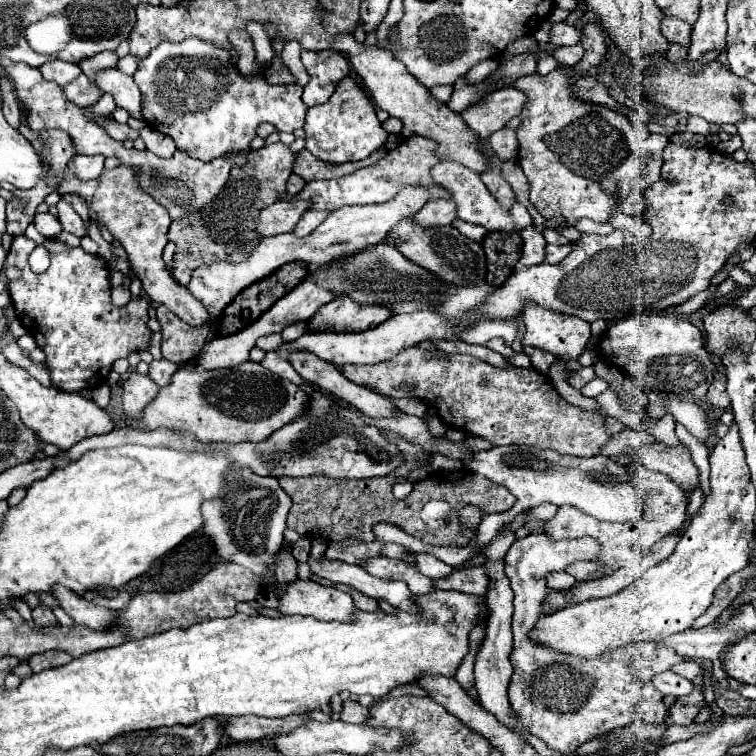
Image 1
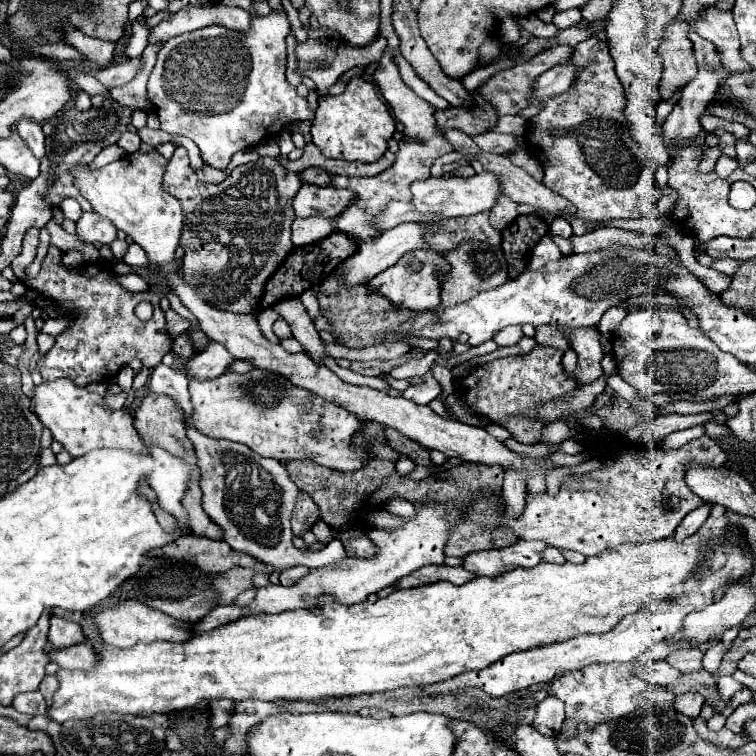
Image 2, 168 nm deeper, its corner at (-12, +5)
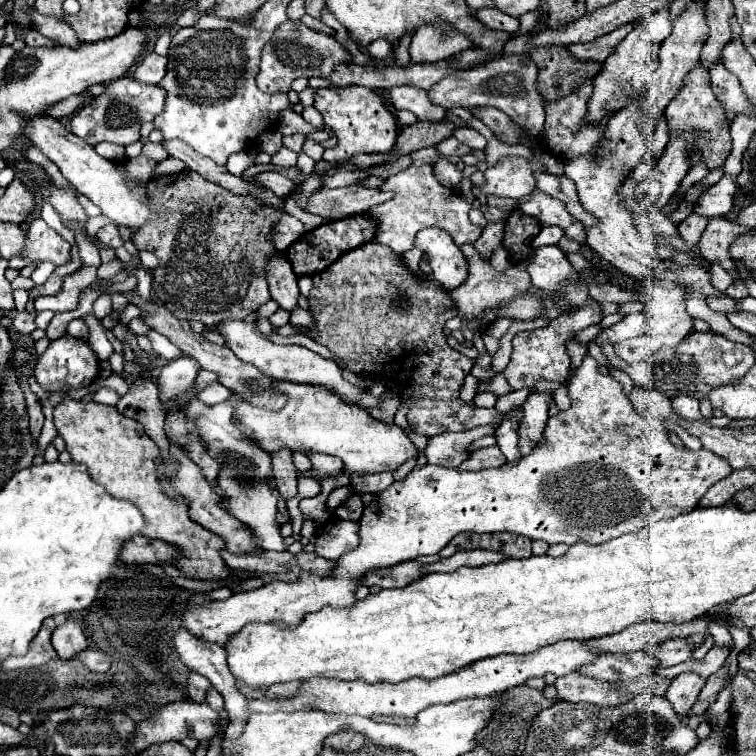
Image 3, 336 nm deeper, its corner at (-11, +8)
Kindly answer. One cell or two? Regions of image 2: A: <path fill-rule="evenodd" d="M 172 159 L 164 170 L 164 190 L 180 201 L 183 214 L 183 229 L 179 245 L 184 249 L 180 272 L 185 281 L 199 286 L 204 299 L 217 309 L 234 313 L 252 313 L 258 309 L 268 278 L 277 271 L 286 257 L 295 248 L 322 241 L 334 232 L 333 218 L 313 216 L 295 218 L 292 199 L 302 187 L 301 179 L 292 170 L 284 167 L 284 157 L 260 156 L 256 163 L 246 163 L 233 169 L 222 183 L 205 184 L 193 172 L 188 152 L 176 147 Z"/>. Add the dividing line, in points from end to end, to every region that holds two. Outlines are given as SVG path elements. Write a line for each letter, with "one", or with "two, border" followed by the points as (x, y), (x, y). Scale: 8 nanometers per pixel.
A: two, border (294, 217), (290, 225), (290, 239), (295, 247)

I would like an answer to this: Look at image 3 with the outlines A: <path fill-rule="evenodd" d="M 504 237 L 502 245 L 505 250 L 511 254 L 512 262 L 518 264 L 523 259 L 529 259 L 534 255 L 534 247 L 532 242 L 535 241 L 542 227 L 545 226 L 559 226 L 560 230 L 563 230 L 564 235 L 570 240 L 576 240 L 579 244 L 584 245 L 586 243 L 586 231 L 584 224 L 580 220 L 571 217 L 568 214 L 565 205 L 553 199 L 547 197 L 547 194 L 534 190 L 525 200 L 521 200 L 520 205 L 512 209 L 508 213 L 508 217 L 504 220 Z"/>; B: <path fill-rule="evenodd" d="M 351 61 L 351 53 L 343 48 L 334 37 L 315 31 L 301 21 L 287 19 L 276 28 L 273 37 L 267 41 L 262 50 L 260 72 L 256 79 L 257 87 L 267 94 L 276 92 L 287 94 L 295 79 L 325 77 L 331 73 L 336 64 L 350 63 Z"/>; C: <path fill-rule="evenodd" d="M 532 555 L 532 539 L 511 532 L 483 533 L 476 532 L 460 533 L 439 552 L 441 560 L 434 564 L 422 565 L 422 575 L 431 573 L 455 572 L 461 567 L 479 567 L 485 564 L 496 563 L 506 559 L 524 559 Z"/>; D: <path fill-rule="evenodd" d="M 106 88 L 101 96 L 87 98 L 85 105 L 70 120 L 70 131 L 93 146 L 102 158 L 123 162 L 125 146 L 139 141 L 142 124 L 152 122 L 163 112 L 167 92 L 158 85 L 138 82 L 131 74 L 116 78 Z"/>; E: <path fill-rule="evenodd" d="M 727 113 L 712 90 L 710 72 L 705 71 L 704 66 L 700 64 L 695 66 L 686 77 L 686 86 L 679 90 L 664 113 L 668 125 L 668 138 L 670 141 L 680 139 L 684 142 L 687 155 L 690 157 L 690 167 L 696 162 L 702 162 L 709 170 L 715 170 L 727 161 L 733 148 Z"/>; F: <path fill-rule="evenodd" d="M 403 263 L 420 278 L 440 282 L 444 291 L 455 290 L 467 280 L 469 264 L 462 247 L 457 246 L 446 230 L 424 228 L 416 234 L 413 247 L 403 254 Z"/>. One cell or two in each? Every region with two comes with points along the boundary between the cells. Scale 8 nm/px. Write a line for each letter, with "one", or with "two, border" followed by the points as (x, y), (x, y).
A: two, border (517, 207), (524, 213), (530, 214), (542, 226)
B: one
C: two, border (507, 558), (500, 551), (475, 548), (456, 551), (441, 559)
D: two, border (94, 147), (99, 141), (103, 140), (121, 144), (124, 147)
E: one
F: one

